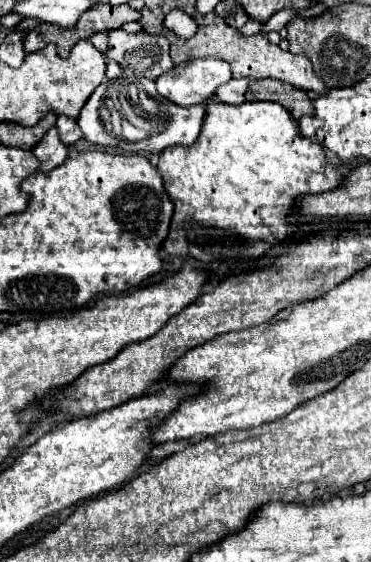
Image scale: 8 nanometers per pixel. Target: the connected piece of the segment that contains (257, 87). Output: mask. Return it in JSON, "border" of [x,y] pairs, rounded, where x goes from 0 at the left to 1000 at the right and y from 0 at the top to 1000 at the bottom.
{"border":[[[682,142],[671,149],[671,160],[660,164],[660,178],[752,181],[763,192],[784,199],[795,214],[806,214],[822,203],[844,203],[844,181],[827,171],[827,164],[752,142]]]}

